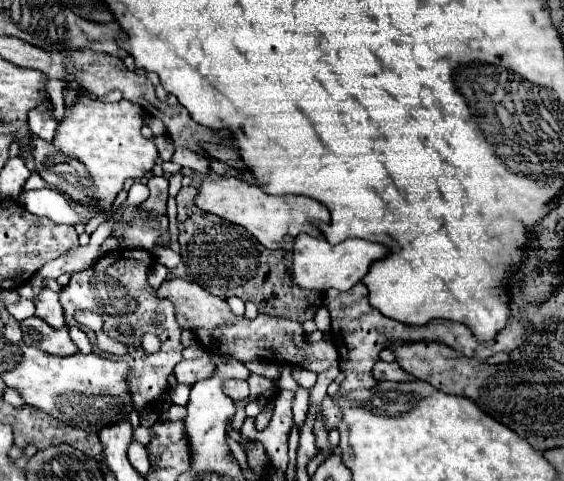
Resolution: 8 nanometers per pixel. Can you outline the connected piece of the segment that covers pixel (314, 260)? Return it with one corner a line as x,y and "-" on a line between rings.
299,234
293,244
293,282
299,288
313,290
313,292
325,292
329,288
335,290
349,290
355,286
367,272
371,262
383,258
387,254
387,246
367,242
361,238
349,238
337,246
331,246
325,238
313,238
307,234

